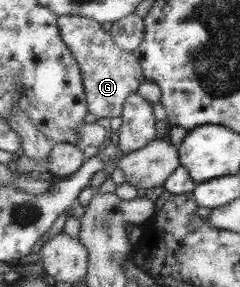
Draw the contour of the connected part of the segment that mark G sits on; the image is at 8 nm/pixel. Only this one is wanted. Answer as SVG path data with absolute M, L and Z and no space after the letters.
M60 16L58 23L67 46L80 64L89 112L97 118L122 117L124 104L147 80L136 54L116 45L115 38L102 25L88 17Z

